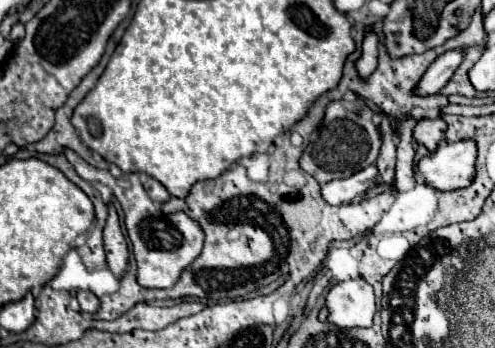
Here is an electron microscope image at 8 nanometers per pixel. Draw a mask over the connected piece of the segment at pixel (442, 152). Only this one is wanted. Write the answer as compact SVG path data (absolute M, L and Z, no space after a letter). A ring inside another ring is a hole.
M473 141L441 143L417 163L417 173L437 191L453 191L471 185L475 177L477 149Z

